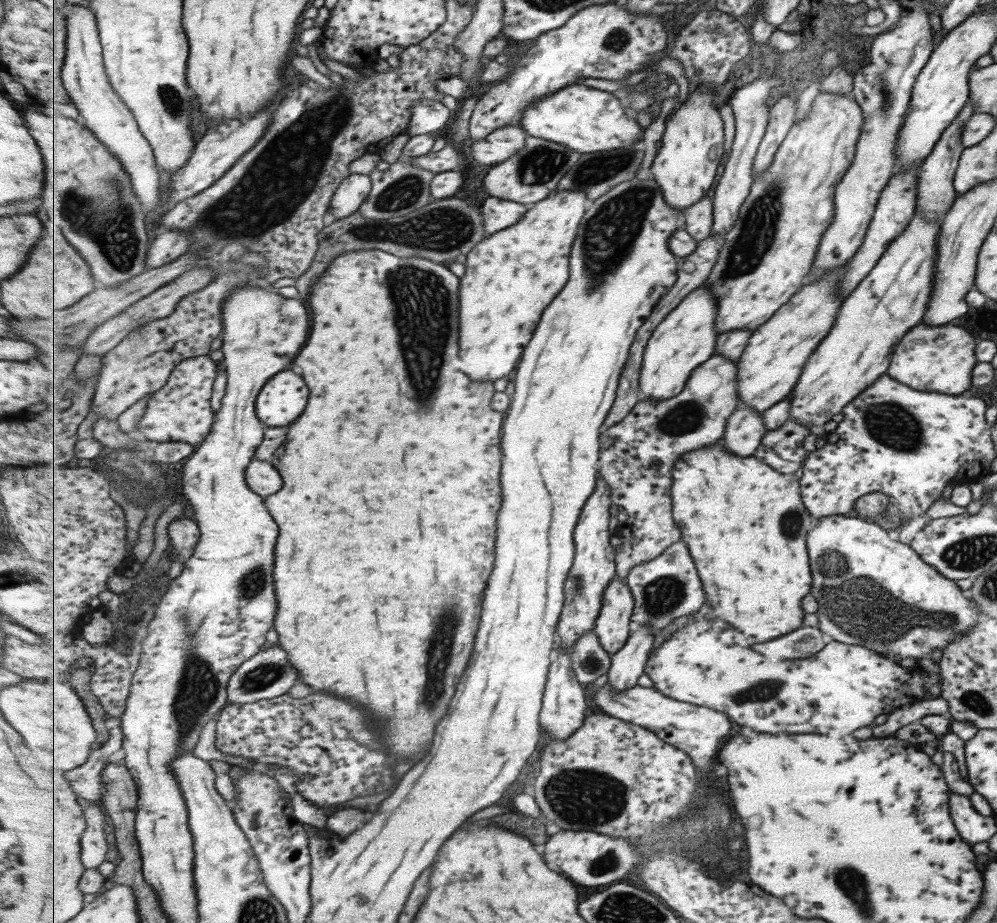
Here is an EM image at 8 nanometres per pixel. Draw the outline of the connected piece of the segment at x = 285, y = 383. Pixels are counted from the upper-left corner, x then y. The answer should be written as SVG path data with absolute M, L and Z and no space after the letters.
M285 370L263 386L256 406L265 426L281 427L293 424L309 404L309 388L303 376Z

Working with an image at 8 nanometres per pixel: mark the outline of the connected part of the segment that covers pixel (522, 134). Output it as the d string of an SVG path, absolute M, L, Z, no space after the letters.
M517 124L499 128L482 141L471 142L471 155L480 164L501 164L525 148L529 135L523 126Z

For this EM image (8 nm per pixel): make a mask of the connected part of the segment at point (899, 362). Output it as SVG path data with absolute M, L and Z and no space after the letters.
M919 323L899 339L899 344L891 354L887 376L911 386L913 390L959 395L971 388L971 370L975 366L973 346L973 336L963 328L951 324L931 328Z

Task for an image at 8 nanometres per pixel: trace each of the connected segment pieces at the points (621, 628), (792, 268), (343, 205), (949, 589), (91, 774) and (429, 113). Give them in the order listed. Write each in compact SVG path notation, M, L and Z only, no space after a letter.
M617 576L607 587L603 608L595 624L601 646L609 654L617 654L630 640L635 603L634 592L628 582Z
M819 92L811 103L809 116L792 126L769 172L756 176L751 192L742 204L739 220L726 233L727 241L721 247L718 264L703 285L712 291L715 298L719 298L719 335L729 330L757 330L774 318L775 313L806 285L818 252L817 242L821 242L834 220L833 190L853 160L862 124L861 108L851 94L839 96Z
M350 174L334 194L330 202L330 213L337 221L354 216L372 191L372 178L365 174Z
M827 515L819 517L819 523L814 525L808 535L808 549L811 556L811 570L815 570L815 590L811 590L811 596L816 599L818 608L815 612L817 615L817 628L831 640L844 642L848 645L864 646L867 649L875 651L877 654L884 656L891 661L898 663L902 658L913 657L914 660L920 660L923 657L930 656L933 649L943 650L943 647L961 633L967 633L977 621L981 620L979 610L975 608L974 602L971 602L956 584L955 581L945 578L941 573L931 568L926 562L919 558L919 555L905 542L902 537L896 538L887 533L879 525L871 521L863 521L857 517L847 517L844 515Z
M120 724L111 730L110 739L105 747L96 747L84 766L67 772L67 782L71 784L71 788L79 798L91 803L102 802L105 793L102 773L106 770L107 758L117 750L121 750L123 744L123 730Z
M419 99L415 105L411 105L411 122L407 130L410 137L422 134L431 134L447 126L451 120L451 110L444 106L441 101L435 99Z

